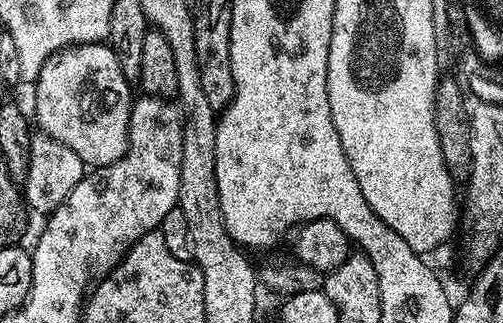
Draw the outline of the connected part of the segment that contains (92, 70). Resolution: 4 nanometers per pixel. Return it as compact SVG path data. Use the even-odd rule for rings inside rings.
M83 42L80 46L69 46L45 60L39 70L39 81L34 83L35 90L35 118L39 121L38 129L48 134L53 140L61 140L65 148L73 148L77 156L88 167L108 166L123 158L127 150L127 129L131 107L127 89L129 83L122 74L118 73L117 56L110 45L103 42Z

